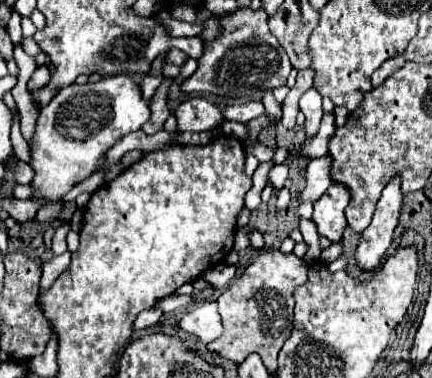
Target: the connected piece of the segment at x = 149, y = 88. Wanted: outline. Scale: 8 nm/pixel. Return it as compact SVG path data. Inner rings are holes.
M145 75L145 79L141 81L143 99L145 99L147 103L151 103L151 99L153 99L153 95L155 95L157 87L161 85L161 81L163 81L163 79L159 79L159 77L153 77L153 75Z

